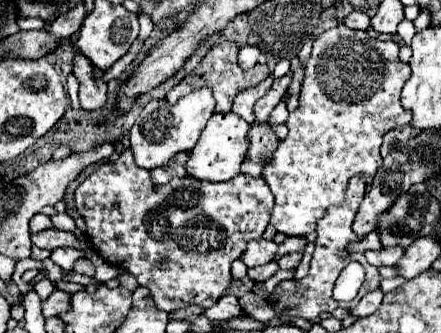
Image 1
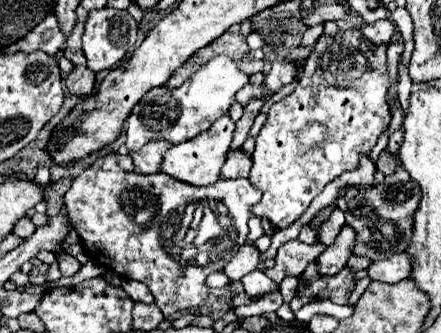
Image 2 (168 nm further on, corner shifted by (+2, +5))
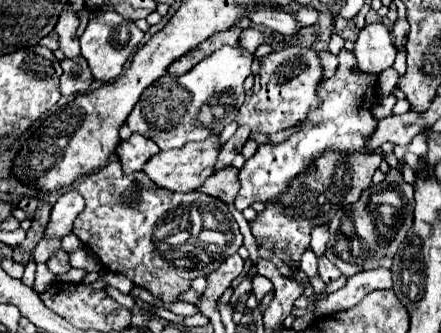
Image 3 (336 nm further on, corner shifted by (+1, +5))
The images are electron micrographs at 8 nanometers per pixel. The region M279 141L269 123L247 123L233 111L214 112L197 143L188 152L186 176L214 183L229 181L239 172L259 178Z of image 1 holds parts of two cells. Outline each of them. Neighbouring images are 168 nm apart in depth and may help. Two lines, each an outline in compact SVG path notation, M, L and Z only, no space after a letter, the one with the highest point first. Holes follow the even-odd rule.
M233 111L214 112L197 143L188 152L186 176L214 183L229 181L235 177L246 157L247 147L250 144L247 134L250 130L251 124Z
M253 122L247 137L250 144L241 164L240 173L259 178L262 175L263 166L277 149L280 140L272 131L272 126L266 122L260 124Z

